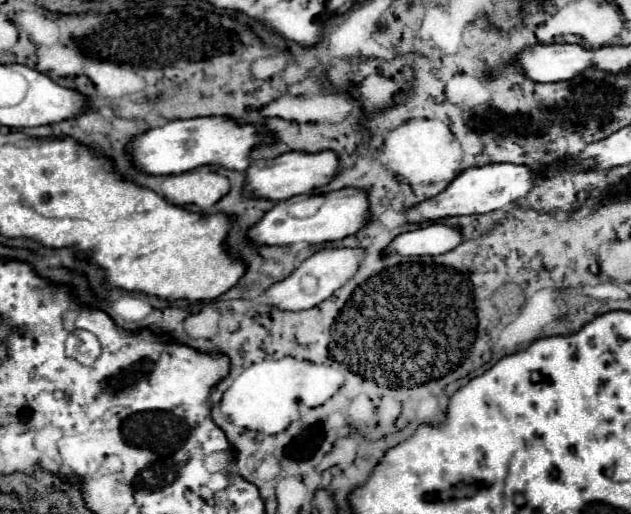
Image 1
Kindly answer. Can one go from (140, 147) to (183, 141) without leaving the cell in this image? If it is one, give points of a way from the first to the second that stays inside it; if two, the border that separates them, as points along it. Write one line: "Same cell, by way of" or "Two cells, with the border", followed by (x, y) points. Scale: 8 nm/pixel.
Same cell, by way of (162, 145)

